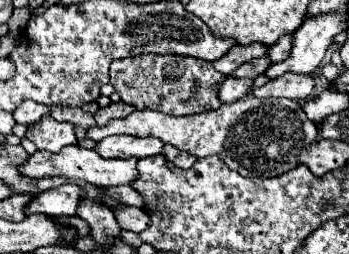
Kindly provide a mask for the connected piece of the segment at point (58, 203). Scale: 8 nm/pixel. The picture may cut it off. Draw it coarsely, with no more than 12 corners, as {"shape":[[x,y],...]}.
{"shape":[[64,184],[32,198],[26,214],[76,216],[82,188]]}

